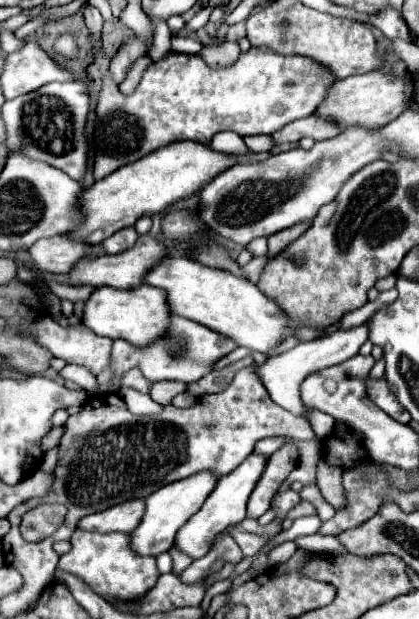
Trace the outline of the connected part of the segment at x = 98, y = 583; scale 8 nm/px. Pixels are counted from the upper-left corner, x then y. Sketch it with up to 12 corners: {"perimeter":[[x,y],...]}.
{"perimeter":[[75,530],[59,568],[105,600],[157,584],[153,556],[121,532]]}

